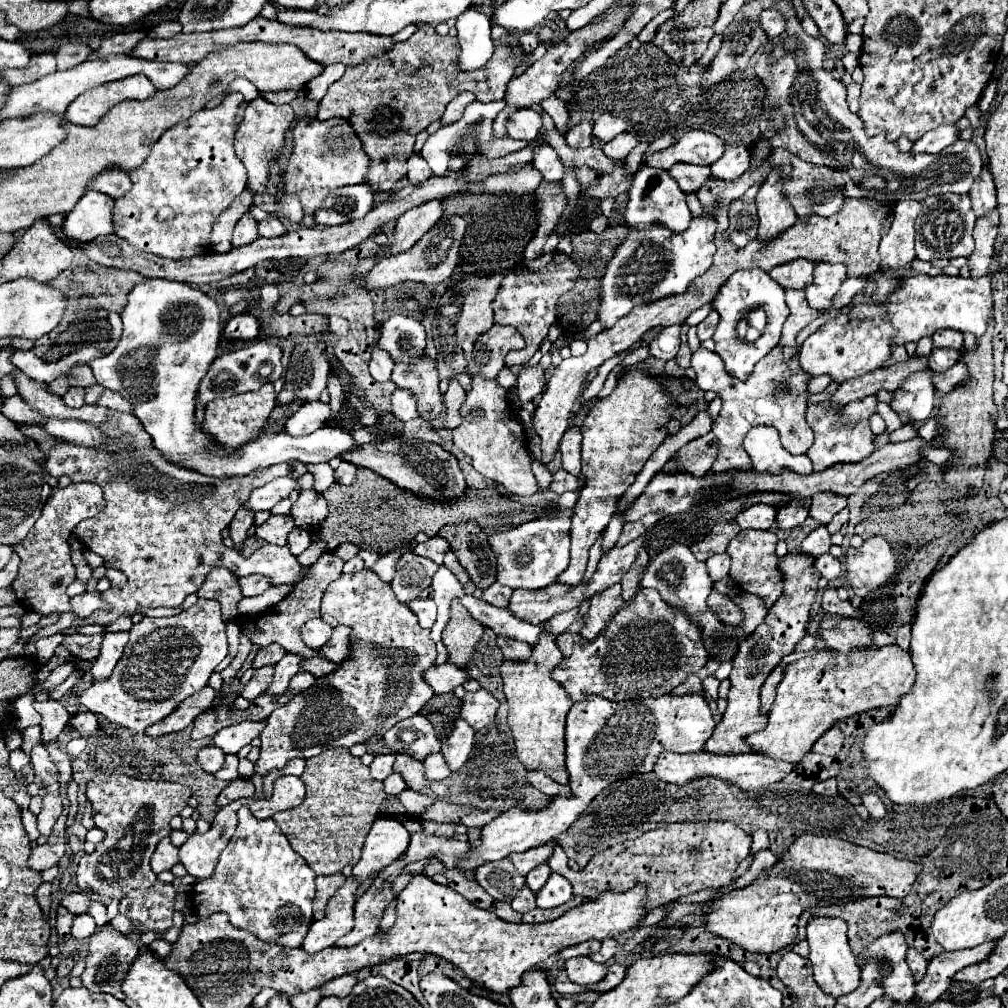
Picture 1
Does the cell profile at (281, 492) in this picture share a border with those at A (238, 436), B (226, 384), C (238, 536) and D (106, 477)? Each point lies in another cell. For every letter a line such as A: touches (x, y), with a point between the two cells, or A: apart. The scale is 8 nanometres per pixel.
A: apart
B: apart
C: touches (249, 507)
D: touches (268, 483)

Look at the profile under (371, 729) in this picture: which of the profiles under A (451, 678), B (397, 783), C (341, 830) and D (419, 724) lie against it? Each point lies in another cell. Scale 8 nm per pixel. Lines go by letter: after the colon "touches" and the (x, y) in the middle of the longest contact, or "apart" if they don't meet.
A: touches (425, 681)
B: apart
C: touches (328, 748)
D: touches (397, 722)

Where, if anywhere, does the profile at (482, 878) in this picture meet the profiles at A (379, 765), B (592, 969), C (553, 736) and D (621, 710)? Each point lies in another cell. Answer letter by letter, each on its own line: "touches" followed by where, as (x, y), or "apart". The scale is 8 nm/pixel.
A: apart
B: apart
C: apart
D: touches (489, 861)

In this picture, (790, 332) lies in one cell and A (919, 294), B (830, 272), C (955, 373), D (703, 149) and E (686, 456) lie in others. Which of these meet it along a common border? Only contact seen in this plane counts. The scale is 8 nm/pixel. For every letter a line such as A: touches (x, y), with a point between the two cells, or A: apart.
A: touches (801, 365)
B: touches (808, 303)
C: apart
D: apart
E: touches (717, 449)

